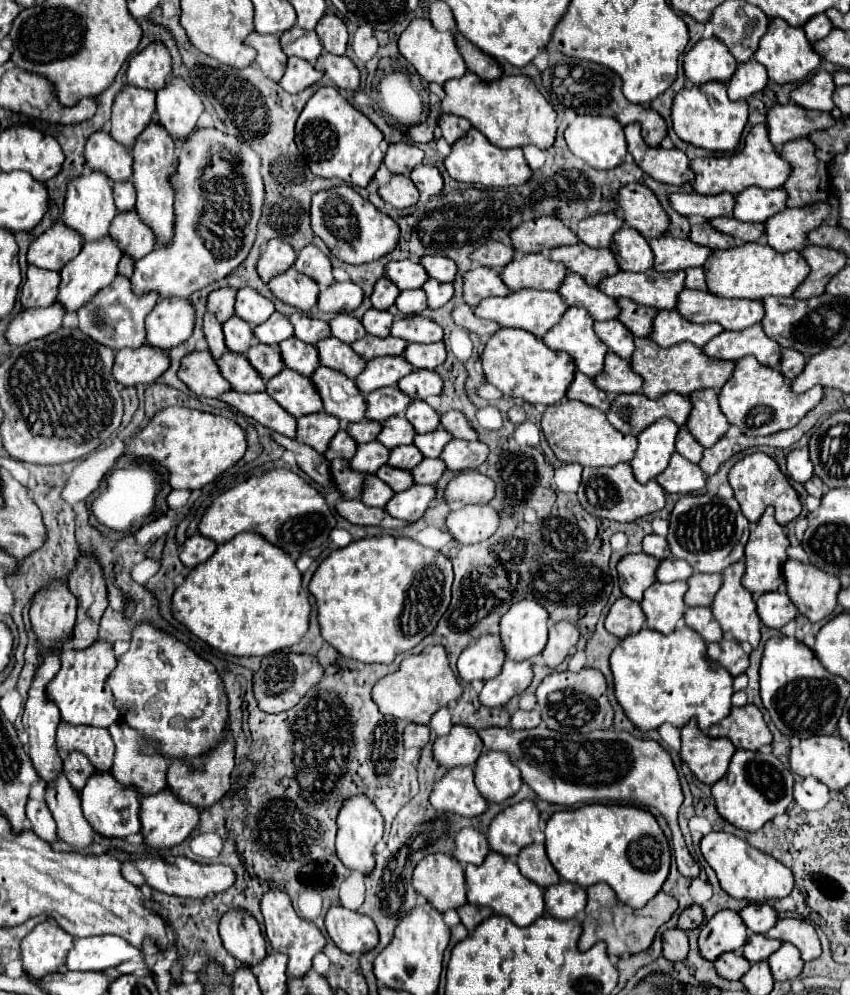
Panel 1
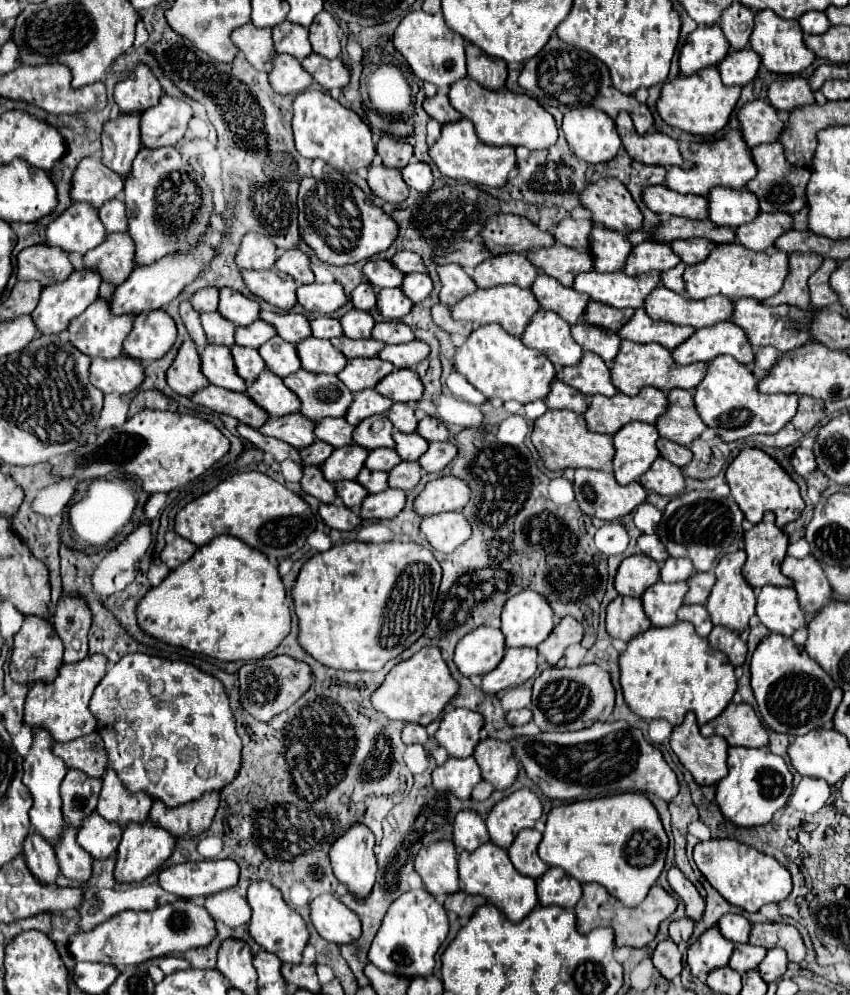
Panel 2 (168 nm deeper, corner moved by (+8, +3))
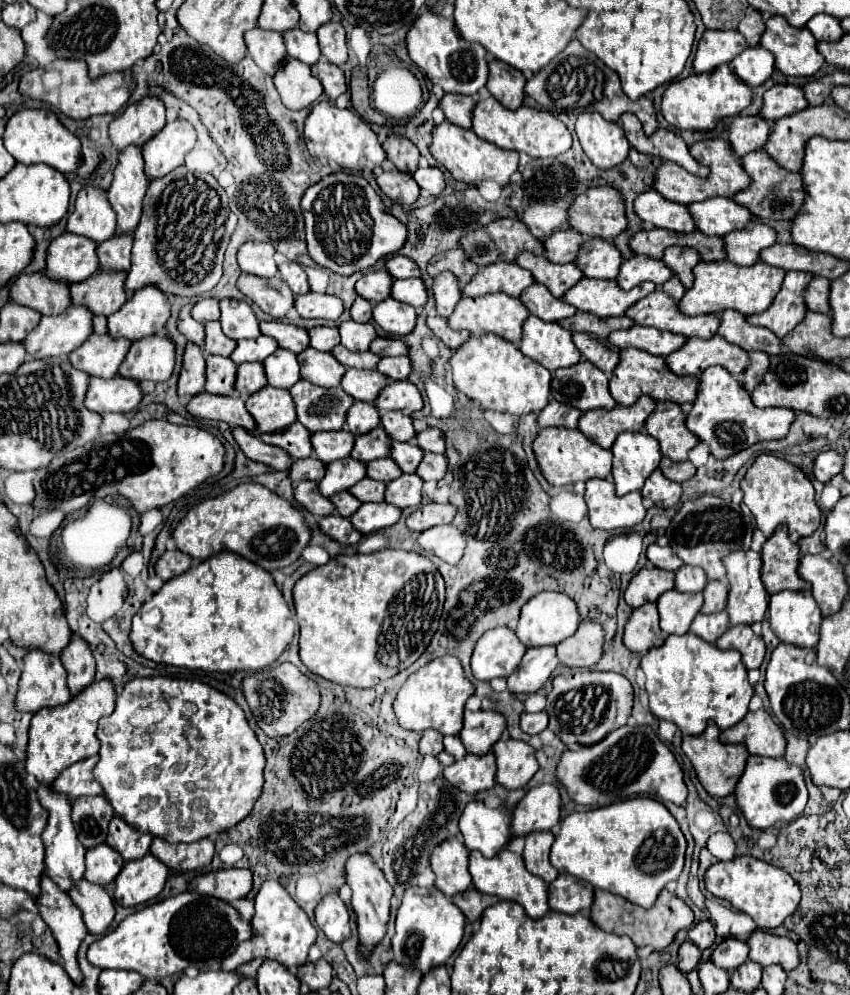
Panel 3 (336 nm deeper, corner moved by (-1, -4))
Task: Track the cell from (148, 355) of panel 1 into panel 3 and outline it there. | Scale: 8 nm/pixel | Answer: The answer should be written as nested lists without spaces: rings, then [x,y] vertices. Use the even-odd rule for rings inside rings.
[[[93,377],[85,397],[85,405],[95,413],[129,413],[143,399],[143,389],[131,379]]]

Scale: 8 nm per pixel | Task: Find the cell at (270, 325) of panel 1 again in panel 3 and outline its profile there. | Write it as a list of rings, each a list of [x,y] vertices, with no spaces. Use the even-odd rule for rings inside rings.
[[[259,335],[257,339],[241,339],[237,341],[237,349],[231,353],[231,359],[241,365],[245,361],[265,361],[277,347],[275,339],[267,335]]]

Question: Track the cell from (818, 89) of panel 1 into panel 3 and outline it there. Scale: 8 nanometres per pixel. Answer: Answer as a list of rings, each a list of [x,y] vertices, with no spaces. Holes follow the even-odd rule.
[[[773,85],[763,95],[763,109],[759,115],[767,121],[777,121],[781,117],[793,115],[805,109],[809,103],[803,95],[803,89],[797,85]]]

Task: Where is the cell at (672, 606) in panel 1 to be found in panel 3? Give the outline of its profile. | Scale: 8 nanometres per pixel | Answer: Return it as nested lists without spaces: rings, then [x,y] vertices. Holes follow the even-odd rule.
[[[671,589],[657,599],[661,629],[665,635],[685,635],[703,605],[703,593],[681,593]]]

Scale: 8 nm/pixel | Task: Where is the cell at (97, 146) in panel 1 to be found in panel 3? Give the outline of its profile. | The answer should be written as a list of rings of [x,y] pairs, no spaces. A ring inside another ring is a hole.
[[[83,187],[75,201],[75,213],[67,221],[67,231],[101,243],[113,235],[117,227],[115,219],[117,215],[109,209],[107,189]]]

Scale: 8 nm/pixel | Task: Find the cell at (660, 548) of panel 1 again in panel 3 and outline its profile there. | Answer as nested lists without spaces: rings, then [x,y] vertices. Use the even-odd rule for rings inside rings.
[[[653,543],[653,545],[647,547],[647,559],[649,559],[655,567],[659,567],[659,569],[669,569],[669,571],[677,571],[677,569],[683,565],[683,561],[673,553],[671,547],[661,547],[661,545],[657,545],[657,543]]]

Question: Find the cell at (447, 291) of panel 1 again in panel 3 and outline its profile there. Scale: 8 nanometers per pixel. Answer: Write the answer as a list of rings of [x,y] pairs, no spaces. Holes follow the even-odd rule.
[[[403,279],[403,281],[395,281],[393,283],[393,289],[391,289],[391,295],[393,299],[397,301],[403,301],[403,303],[409,303],[413,307],[425,307],[427,299],[429,299],[429,293],[425,289],[425,283],[423,279]]]

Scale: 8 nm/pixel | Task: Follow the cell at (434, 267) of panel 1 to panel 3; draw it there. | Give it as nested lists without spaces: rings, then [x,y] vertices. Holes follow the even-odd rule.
[[[395,255],[387,261],[387,271],[393,275],[393,279],[409,279],[409,277],[421,277],[419,267],[413,263],[413,259],[405,259],[403,255]]]

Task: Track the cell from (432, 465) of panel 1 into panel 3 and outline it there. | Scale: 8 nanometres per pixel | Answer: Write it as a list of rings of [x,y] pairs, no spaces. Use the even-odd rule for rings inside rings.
[[[401,475],[399,479],[391,481],[387,485],[387,493],[385,493],[385,501],[395,505],[395,507],[417,507],[421,503],[421,487],[423,487],[423,479],[419,475]]]

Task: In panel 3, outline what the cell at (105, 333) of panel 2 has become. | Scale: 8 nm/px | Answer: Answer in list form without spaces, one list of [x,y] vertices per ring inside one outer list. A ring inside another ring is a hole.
[[[91,333],[89,339],[69,353],[75,369],[89,373],[91,377],[115,377],[117,367],[123,363],[131,343],[125,339],[109,339],[109,335]]]

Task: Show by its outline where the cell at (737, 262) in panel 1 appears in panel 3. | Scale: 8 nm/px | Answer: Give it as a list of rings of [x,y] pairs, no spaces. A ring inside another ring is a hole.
[[[717,261],[717,263],[701,263],[695,267],[695,283],[679,301],[679,309],[687,315],[705,315],[705,313],[719,313],[723,309],[735,309],[745,315],[765,311],[777,291],[781,289],[785,273],[779,267],[769,267],[767,263],[755,263],[751,267],[739,267],[735,263]]]

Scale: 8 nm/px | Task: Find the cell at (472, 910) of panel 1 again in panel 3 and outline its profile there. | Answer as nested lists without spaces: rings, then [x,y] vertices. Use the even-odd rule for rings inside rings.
[[[467,889],[465,893],[459,893],[453,897],[453,903],[461,909],[461,913],[471,921],[479,921],[483,911],[491,905],[495,905],[499,901],[499,897],[493,897],[493,895],[485,895],[485,893],[479,893],[477,889]]]

